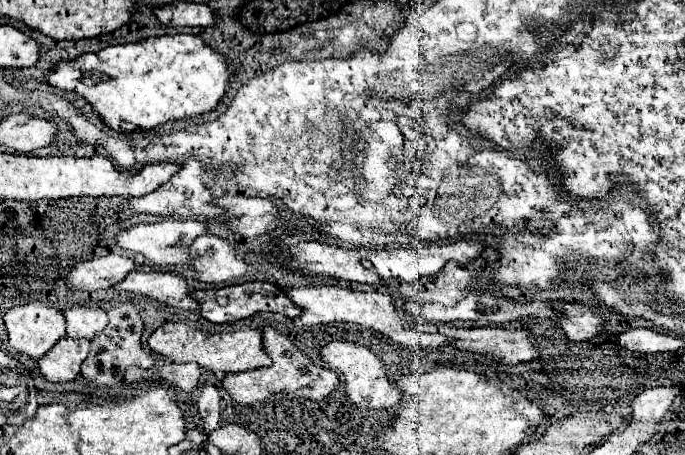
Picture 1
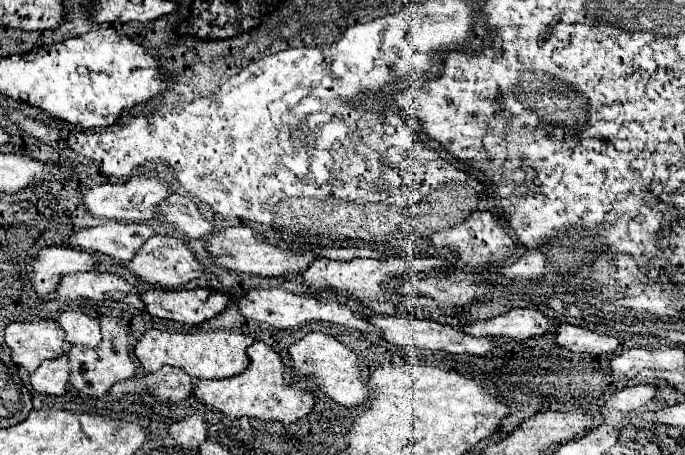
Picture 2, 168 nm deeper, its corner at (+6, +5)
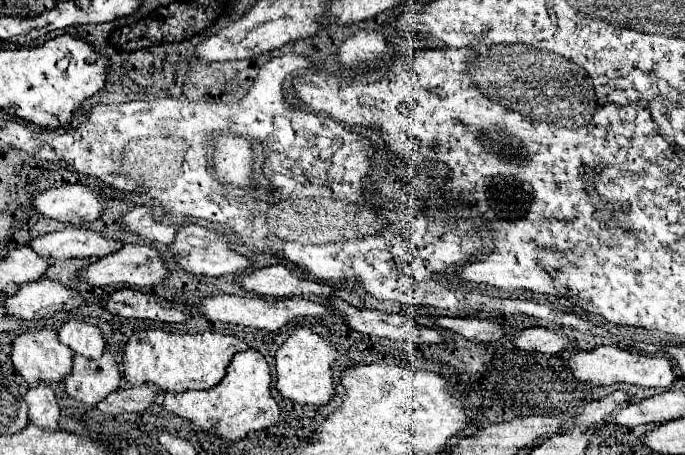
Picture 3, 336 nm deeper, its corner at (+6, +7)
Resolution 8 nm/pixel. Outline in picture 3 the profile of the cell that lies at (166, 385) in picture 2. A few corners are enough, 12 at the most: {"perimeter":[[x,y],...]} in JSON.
{"perimeter":[[115,390],[95,408],[103,414],[141,412],[161,390]]}

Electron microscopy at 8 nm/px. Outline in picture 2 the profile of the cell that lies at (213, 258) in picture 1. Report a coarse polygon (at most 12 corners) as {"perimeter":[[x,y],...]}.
{"perimeter":[[157,234],[125,266],[141,280],[179,288],[207,266],[187,242]]}

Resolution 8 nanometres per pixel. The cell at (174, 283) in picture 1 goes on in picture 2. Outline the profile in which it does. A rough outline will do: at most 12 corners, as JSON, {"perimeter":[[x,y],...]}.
{"perimeter":[[107,272],[67,274],[53,298],[121,300],[143,310],[135,284]]}

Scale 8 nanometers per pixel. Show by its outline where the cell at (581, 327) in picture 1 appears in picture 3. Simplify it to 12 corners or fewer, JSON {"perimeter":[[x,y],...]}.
{"perimeter":[[435,318],[435,326],[469,342],[495,342],[505,330],[493,320]]}

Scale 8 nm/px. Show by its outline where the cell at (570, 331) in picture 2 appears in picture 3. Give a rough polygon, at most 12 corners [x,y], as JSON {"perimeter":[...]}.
{"perimeter":[[525,328],[513,334],[523,352],[557,354],[571,340],[547,328]]}

